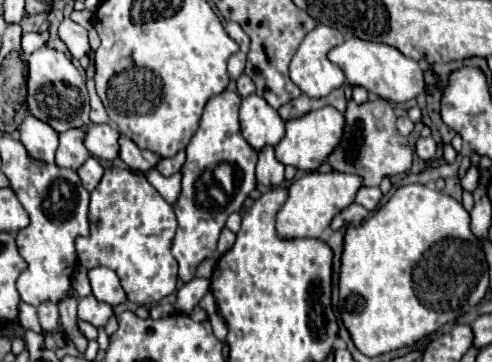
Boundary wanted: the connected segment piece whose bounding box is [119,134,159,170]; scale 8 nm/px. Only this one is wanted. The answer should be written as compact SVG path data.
M119 134L119 158L129 166L129 168L137 168L137 170L149 170L159 162L159 156L149 152L149 150L141 150L137 148L137 144L133 144L127 136Z

